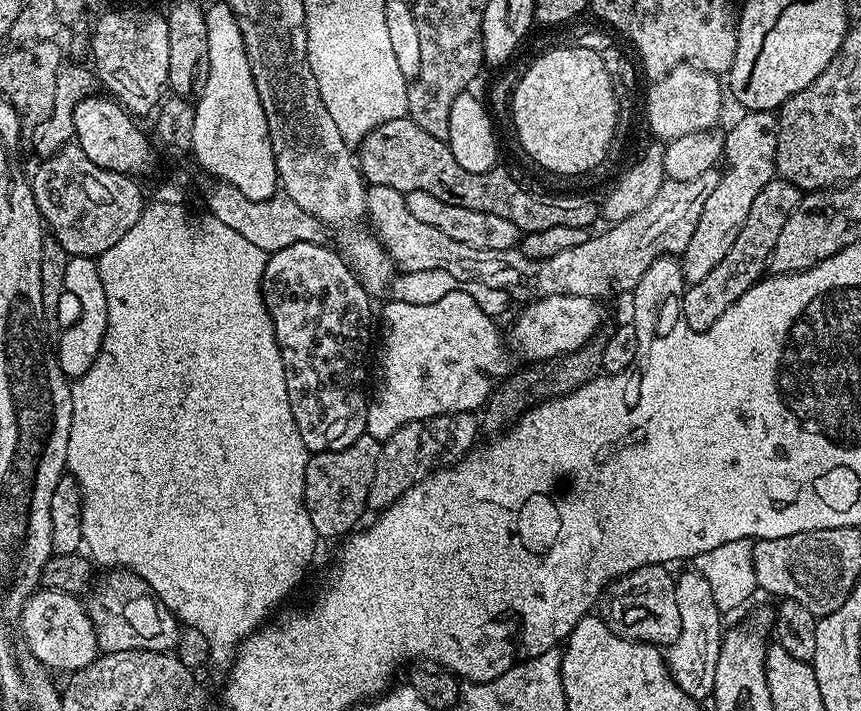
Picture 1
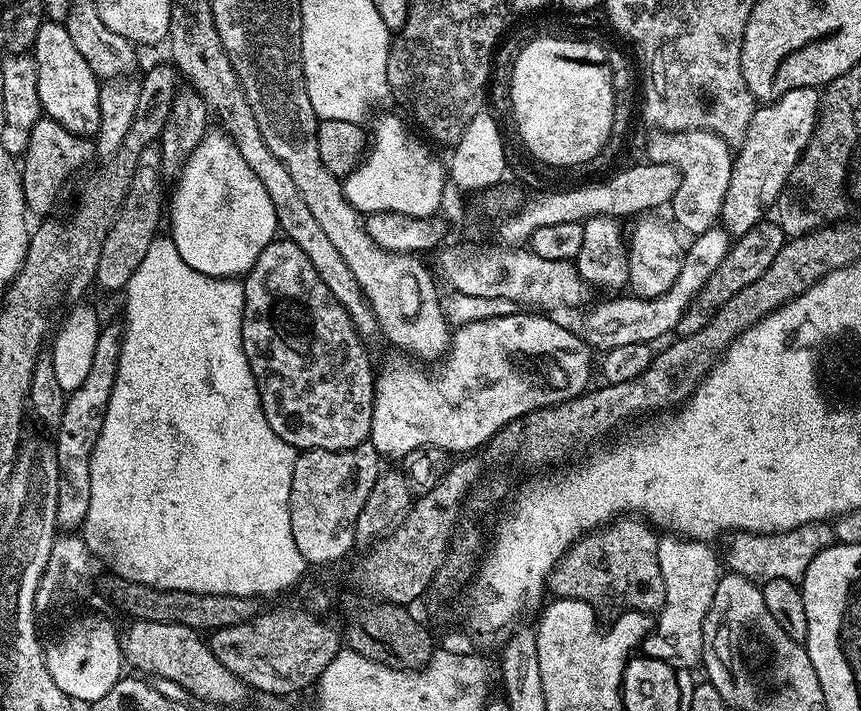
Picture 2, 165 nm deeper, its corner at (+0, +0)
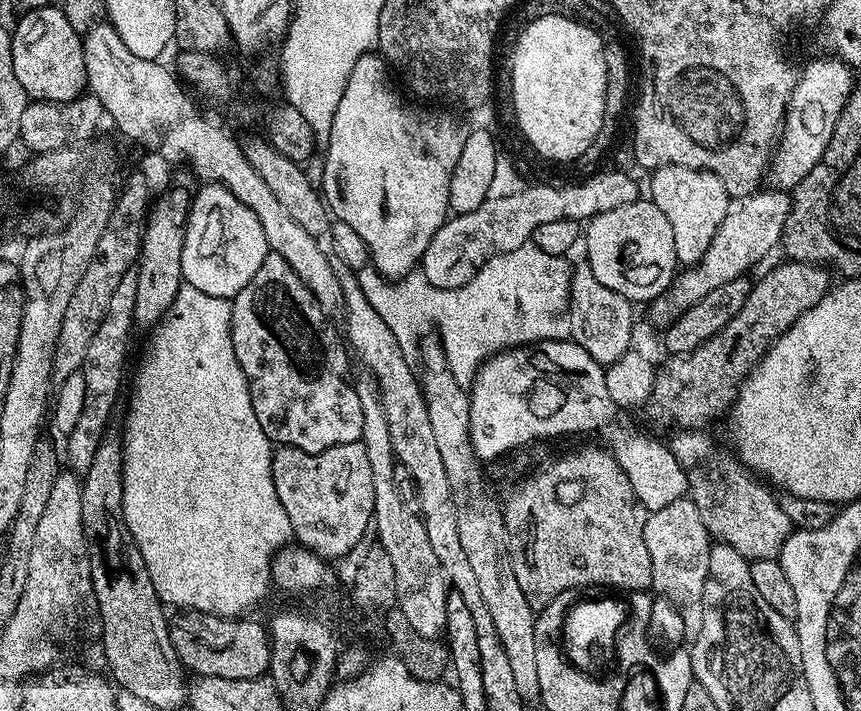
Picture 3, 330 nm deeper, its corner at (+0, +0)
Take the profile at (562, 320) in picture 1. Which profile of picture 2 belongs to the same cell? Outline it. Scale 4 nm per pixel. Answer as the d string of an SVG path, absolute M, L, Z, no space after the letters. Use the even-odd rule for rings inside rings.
M717 226L706 230L701 236L695 237L691 243L688 253L686 253L687 248L683 253L685 256L680 268L678 264L675 269L672 283L660 296L645 298L635 294L627 294L628 296L616 294L613 295L616 296L613 300L604 300L601 304L596 305L593 303L587 309L589 312L584 316L582 335L593 349L607 350L614 346L626 346L630 342L652 344L659 336L664 336L667 332L675 333L678 318L682 318L686 306L690 306L690 302L698 294L698 290L706 284L706 278L710 278L710 274L714 274L714 270L718 270L722 258L726 258L730 247L730 237L723 227Z

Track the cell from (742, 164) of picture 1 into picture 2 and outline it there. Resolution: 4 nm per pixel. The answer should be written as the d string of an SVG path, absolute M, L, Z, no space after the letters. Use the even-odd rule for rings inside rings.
M799 88L757 107L750 118L750 126L746 126L743 142L735 149L730 186L726 186L726 198L722 198L719 223L729 237L746 234L746 230L765 219L766 213L780 197L794 166L810 142L816 113L820 111L820 97L817 89Z

